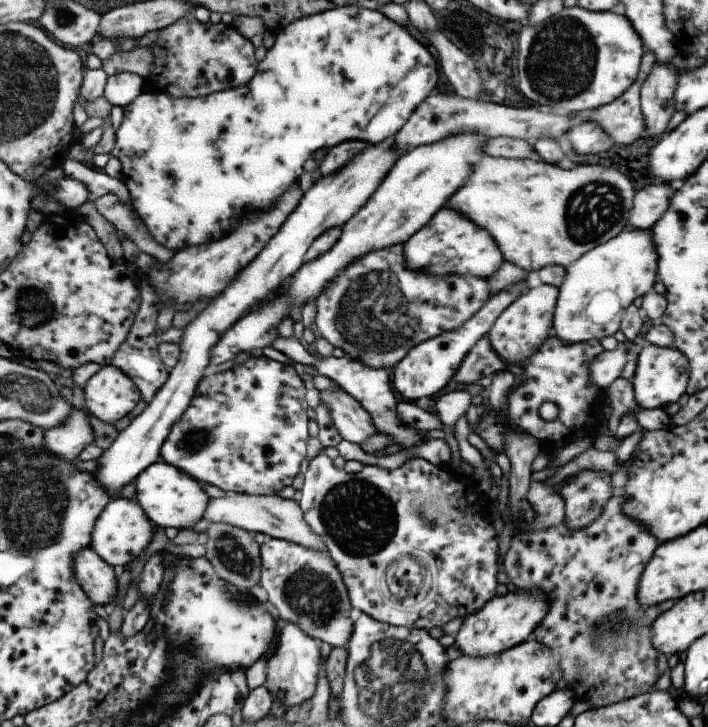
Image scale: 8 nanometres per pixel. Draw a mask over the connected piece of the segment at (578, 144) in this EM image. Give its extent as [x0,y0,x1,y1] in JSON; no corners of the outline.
[568,120,616,154]

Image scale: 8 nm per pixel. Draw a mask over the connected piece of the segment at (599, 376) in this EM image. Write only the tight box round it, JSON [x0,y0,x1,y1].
[590,343,626,390]

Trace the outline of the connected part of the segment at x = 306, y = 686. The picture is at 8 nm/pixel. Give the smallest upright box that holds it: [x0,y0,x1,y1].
[264,623,322,708]

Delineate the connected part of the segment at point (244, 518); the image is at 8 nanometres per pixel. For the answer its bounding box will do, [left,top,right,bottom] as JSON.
[204,492,326,552]

